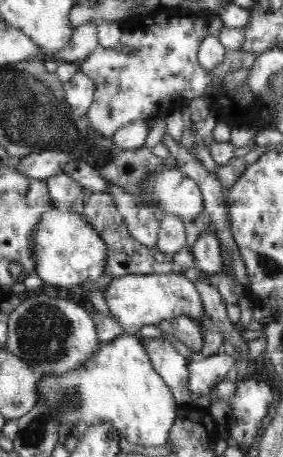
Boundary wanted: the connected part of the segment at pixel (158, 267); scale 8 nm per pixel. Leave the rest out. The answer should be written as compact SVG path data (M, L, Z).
M93 193L89 198L86 198L81 216L86 218L86 221L100 234L101 240L107 247L107 260L104 264L106 276L116 278L128 274L184 274L186 270L196 267L196 261L187 246L174 255L166 255L160 253L157 246L148 247L136 241L130 235L124 218L114 206L113 199L106 194Z

